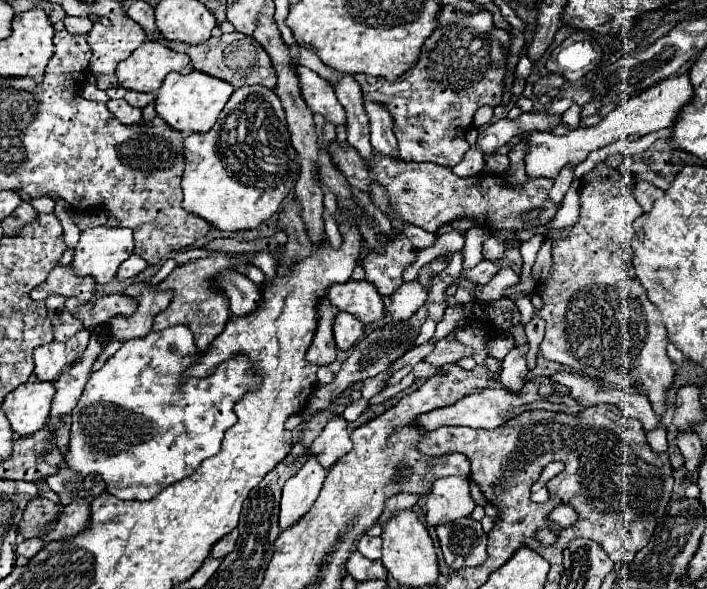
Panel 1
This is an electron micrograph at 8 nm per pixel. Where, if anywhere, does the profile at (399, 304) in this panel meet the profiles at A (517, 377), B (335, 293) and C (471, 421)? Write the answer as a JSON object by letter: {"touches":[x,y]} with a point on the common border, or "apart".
{"A":"apart","B":{"touches":[385,308]},"C":"apart"}

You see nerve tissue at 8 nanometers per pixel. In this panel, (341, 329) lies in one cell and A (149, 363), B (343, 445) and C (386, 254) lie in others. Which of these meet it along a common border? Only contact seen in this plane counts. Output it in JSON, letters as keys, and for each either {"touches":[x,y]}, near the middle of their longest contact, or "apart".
{"A":"apart","B":"apart","C":"apart"}

